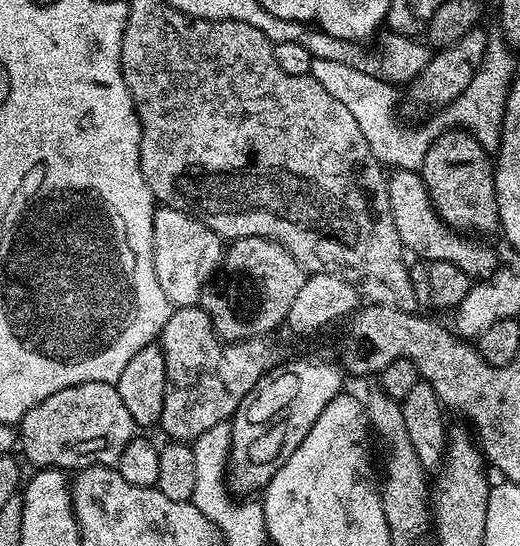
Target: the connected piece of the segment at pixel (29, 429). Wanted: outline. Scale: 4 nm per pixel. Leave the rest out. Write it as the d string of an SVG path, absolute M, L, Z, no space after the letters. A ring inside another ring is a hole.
M82 382L42 398L18 425L18 448L33 469L79 470L90 466L113 467L122 458L126 442L137 435L134 418L126 411L115 384Z

